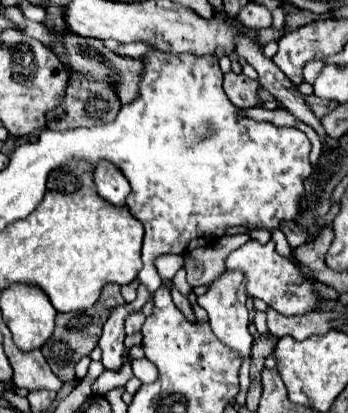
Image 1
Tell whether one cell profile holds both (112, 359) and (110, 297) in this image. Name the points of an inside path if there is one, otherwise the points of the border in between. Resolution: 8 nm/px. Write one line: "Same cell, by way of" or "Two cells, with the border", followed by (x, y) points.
Two cells, with the border (98, 345), (99, 340), (102, 336), (103, 326), (105, 325), (105, 322), (109, 319), (111, 312), (117, 306), (125, 305), (128, 303)

